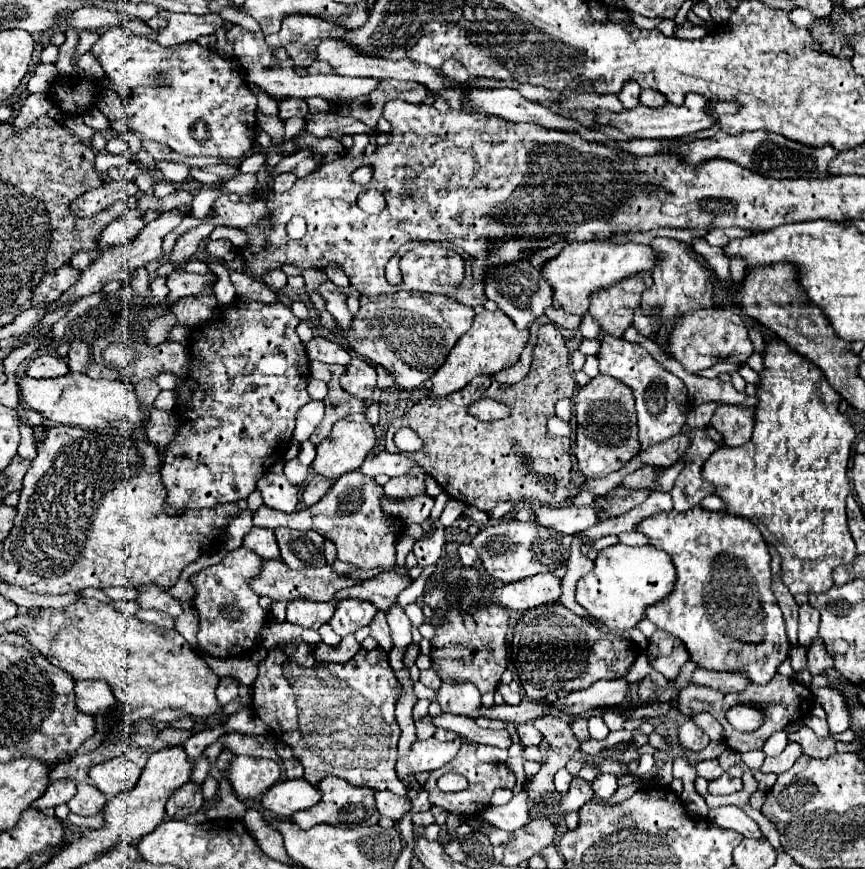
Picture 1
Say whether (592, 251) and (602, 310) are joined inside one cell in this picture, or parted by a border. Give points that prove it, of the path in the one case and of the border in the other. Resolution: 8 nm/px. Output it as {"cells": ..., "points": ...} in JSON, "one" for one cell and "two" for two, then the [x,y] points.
{"cells":"two","points":[[588,311],[591,292],[615,285],[619,280],[627,276],[644,271],[651,272]]}

